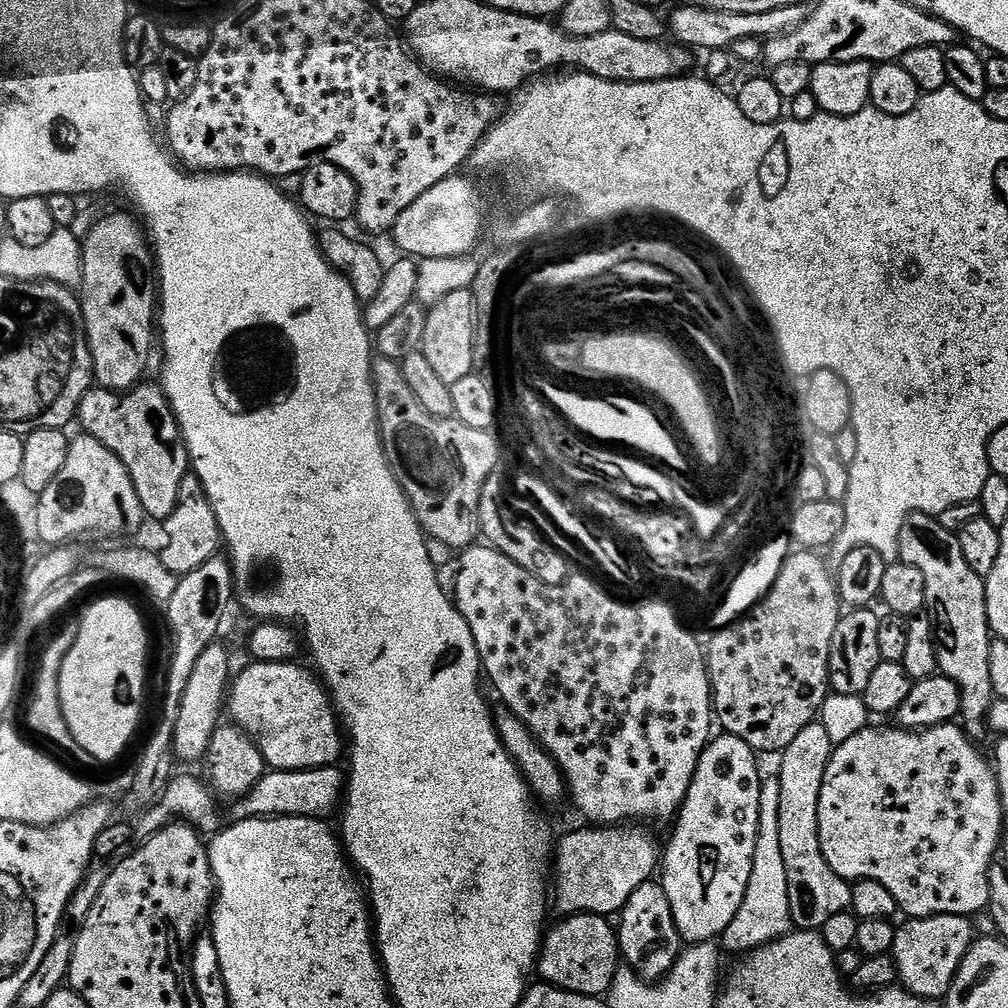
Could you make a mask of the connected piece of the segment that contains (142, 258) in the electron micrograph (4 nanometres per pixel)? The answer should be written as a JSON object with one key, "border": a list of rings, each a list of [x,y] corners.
{"border":[[[116,212],[113,216],[104,216],[92,229],[85,235],[82,240],[82,270],[80,271],[80,282],[78,285],[78,299],[80,309],[84,312],[84,333],[88,335],[88,349],[92,355],[92,371],[94,380],[99,387],[108,388],[112,392],[127,392],[129,388],[135,388],[141,383],[144,367],[148,364],[148,355],[152,352],[152,340],[154,344],[154,323],[158,318],[158,284],[154,279],[154,256],[150,251],[149,241],[146,239],[146,232],[138,223],[135,215],[127,216],[124,212]]]}

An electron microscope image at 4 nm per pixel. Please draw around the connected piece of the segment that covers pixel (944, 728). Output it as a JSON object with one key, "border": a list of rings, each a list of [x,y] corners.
{"border":[[[955,723],[939,724],[936,728],[909,730],[899,726],[892,728],[874,728],[867,726],[852,738],[835,745],[832,757],[826,766],[826,778],[822,786],[822,794],[818,802],[818,830],[822,842],[822,854],[826,854],[826,862],[842,879],[849,882],[857,880],[873,880],[882,882],[890,894],[894,894],[899,911],[908,918],[921,916],[966,916],[975,917],[975,912],[983,913],[990,898],[990,882],[988,872],[997,859],[996,851],[1000,848],[1000,835],[1004,832],[1006,813],[1002,810],[1000,787],[996,781],[995,767],[979,752],[977,745],[968,739],[968,733]]]}

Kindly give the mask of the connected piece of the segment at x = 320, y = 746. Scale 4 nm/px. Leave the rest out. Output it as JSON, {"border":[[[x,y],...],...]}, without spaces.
{"border":[[[296,662],[250,664],[240,677],[237,675],[231,681],[226,708],[229,713],[232,711],[232,716],[236,719],[233,720],[235,727],[240,728],[258,746],[258,750],[264,755],[265,765],[272,770],[302,770],[335,765],[336,759],[339,756],[341,759],[342,756],[342,725],[323,683],[311,671],[308,673],[306,669],[299,668]]]}

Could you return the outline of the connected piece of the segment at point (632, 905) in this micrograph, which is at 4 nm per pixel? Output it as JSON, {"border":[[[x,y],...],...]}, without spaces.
{"border":[[[649,882],[638,886],[638,890],[630,894],[626,906],[618,914],[618,935],[620,954],[627,967],[634,969],[643,980],[649,982],[662,980],[667,976],[681,954],[682,941],[663,883]]]}

